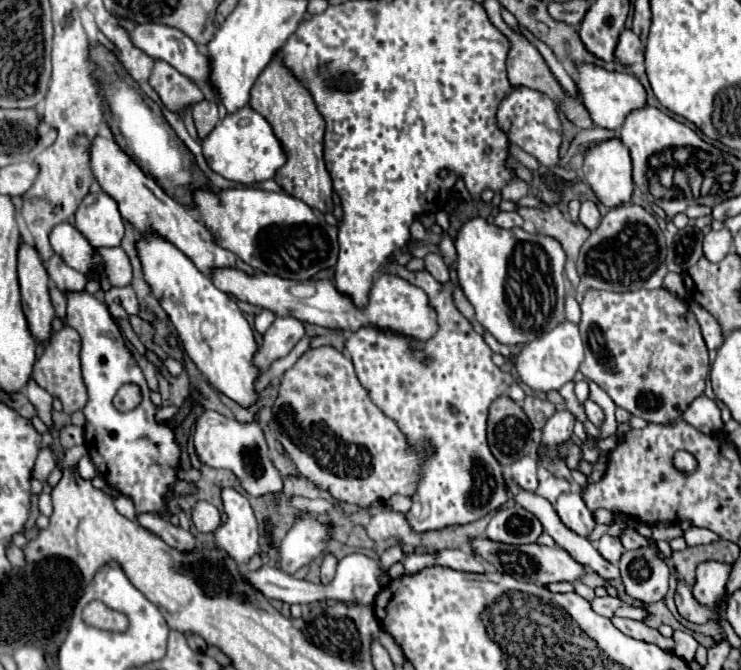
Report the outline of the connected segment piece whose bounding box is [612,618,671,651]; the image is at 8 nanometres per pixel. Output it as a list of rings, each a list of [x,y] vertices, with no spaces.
[[[612,618],[612,624],[630,638],[636,638],[636,640],[642,640],[648,644],[656,644],[664,651],[671,649],[671,638],[663,637],[657,629],[646,626],[644,622],[636,622],[630,618]]]

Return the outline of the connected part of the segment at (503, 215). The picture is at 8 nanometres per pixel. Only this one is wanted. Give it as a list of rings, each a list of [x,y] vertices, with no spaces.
[[[500,212],[500,214],[494,218],[494,224],[496,224],[498,228],[510,230],[510,228],[514,228],[514,226],[522,226],[524,220],[522,220],[522,216],[516,214],[516,212]]]

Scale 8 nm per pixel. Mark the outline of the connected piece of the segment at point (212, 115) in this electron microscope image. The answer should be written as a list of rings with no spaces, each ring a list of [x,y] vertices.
[[[204,100],[200,104],[196,104],[192,108],[192,118],[196,122],[196,130],[198,130],[198,136],[204,138],[206,134],[212,132],[212,128],[220,122],[220,114],[218,114],[218,106],[210,100]]]

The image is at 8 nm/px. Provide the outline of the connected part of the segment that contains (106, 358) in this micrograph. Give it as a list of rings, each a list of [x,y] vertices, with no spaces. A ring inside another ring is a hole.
[[[72,292],[66,298],[66,324],[74,328],[82,340],[80,364],[88,392],[88,402],[82,412],[86,416],[84,436],[88,454],[106,484],[118,490],[122,496],[132,498],[136,514],[164,514],[164,496],[172,494],[174,498],[182,498],[196,494],[196,482],[182,480],[178,476],[182,448],[176,442],[176,430],[166,422],[156,420],[158,406],[154,406],[154,402],[150,400],[146,378],[132,352],[126,348],[122,332],[108,312],[106,304],[102,304],[88,292]],[[128,382],[134,382],[142,388],[142,402],[130,412],[118,412],[112,404],[112,398],[118,388]]]

